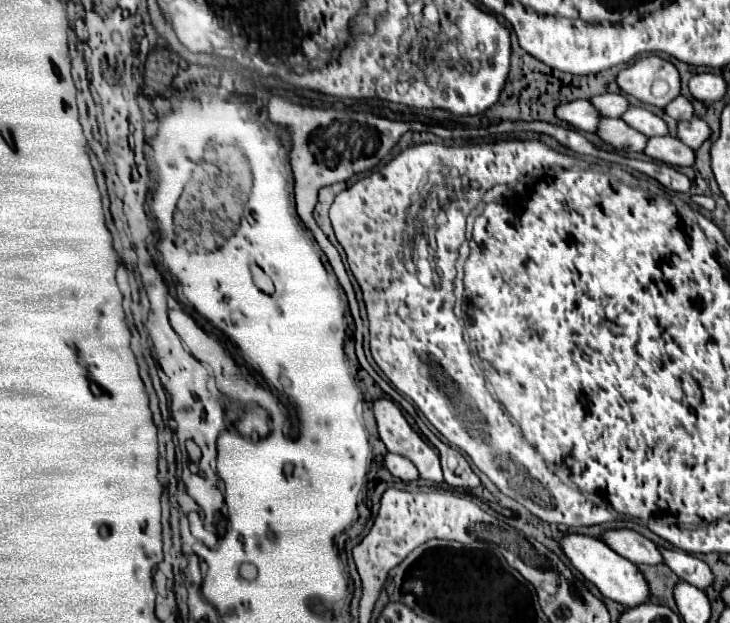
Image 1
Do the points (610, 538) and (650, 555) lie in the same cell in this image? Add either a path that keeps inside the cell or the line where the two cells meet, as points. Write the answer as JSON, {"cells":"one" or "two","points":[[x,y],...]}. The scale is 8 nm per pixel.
{"cells":"one","points":[[633,541]]}

